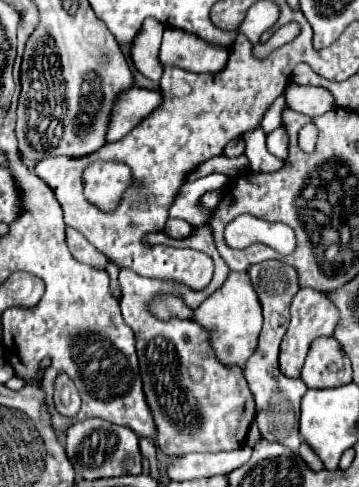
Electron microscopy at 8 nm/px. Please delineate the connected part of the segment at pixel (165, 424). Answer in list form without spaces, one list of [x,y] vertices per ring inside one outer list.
[[[197,227],[195,233],[187,239],[171,239],[165,233],[149,235],[151,243],[165,243],[171,247],[189,247],[207,253],[215,261],[213,281],[205,287],[205,291],[191,291],[181,287],[173,287],[171,281],[149,281],[149,277],[141,277],[135,271],[123,267],[119,273],[121,287],[121,311],[125,323],[133,329],[137,339],[137,355],[143,377],[145,397],[149,407],[153,409],[153,417],[157,417],[157,447],[167,457],[181,457],[185,453],[219,453],[233,451],[245,445],[247,429],[255,417],[255,401],[247,387],[241,369],[233,369],[221,365],[213,357],[213,349],[209,349],[209,333],[201,329],[195,321],[169,319],[161,321],[149,311],[149,303],[161,295],[161,291],[177,291],[177,295],[189,305],[201,305],[213,291],[217,291],[231,269],[221,259],[213,231],[209,227]]]

